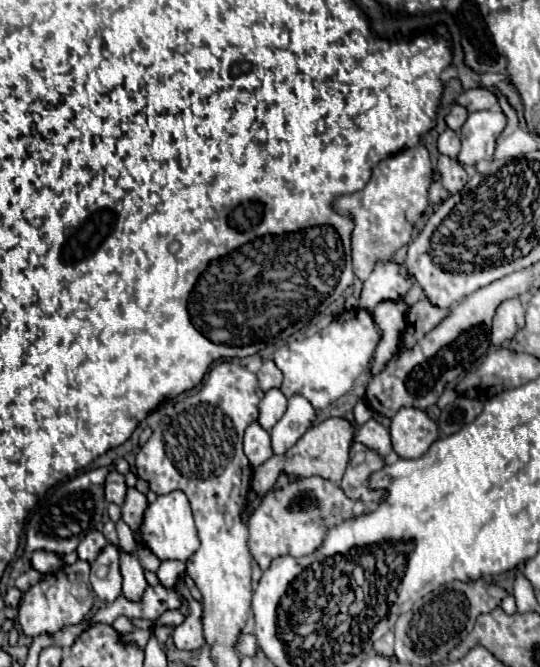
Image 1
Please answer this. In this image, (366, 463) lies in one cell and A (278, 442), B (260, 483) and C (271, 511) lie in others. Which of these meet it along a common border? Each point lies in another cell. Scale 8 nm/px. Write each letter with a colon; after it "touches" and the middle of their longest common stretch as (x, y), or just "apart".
A: apart
B: touches (347, 464)
C: touches (353, 498)

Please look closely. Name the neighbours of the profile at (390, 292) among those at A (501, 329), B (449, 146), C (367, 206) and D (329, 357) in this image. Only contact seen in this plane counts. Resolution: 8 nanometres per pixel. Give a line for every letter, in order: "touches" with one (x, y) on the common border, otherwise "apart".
A: apart
B: apart
C: touches (373, 267)
D: touches (365, 309)

